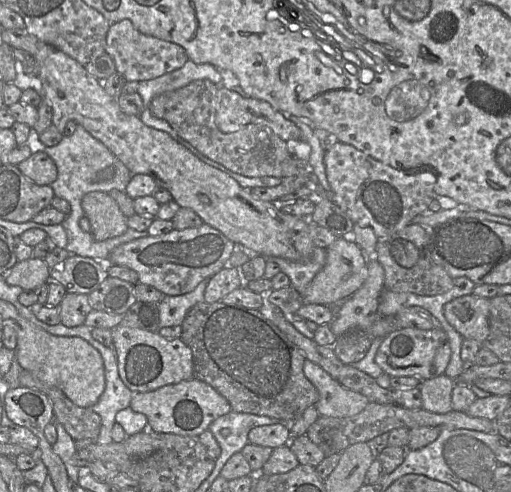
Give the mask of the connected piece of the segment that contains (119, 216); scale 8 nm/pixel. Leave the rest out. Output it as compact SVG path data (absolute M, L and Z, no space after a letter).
M108 192L87 193L81 206L84 216L80 219L80 227L96 241L120 236L128 229L127 218Z

